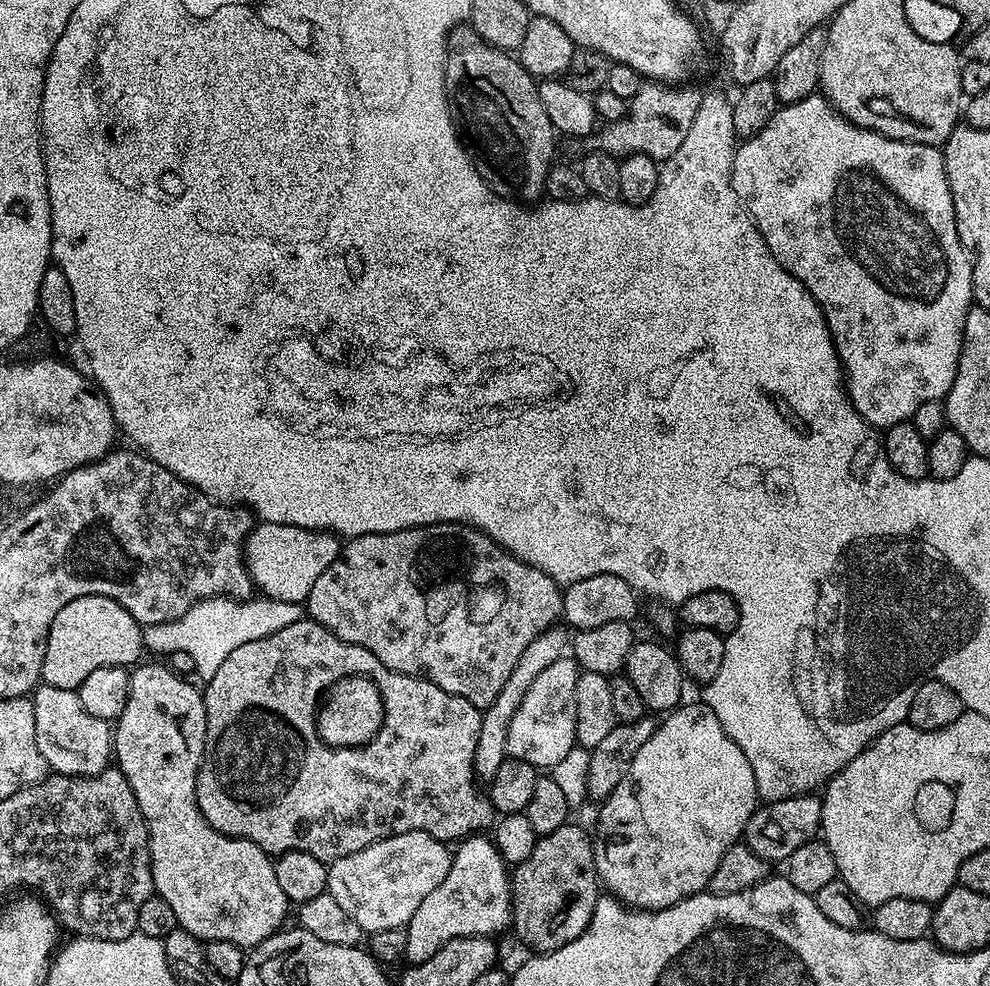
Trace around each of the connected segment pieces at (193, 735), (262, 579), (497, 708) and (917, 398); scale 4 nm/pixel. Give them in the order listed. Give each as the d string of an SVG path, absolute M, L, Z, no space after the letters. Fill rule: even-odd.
M163 663L143 664L131 673L128 701L114 724L114 760L130 782L148 827L155 895L170 902L177 925L200 941L234 942L251 950L285 927L290 902L282 894L282 886L278 886L273 857L254 842L236 840L211 828L196 805L196 771L204 759L206 734L206 706L201 689Z
M260 522L248 533L242 555L253 585L259 591L261 588L267 599L298 604L307 601L314 582L318 582L318 574L336 561L341 547L341 541L331 532Z
M564 626L547 628L545 632L538 634L538 638L534 638L534 642L530 642L530 646L526 646L526 650L522 650L522 658L518 658L510 678L506 678L506 686L502 686L498 698L482 712L481 730L478 733L477 749L474 750L475 774L481 781L491 782L494 774L498 774L498 770L504 765L508 756L508 727L526 690L530 690L530 682L534 682L534 678L538 678L538 674L542 674L546 666L554 666L554 662L565 659L569 652L570 632Z
M813 94L777 108L774 118L766 122L765 128L758 130L758 134L747 137L737 147L732 167L732 185L751 214L752 221L764 235L766 246L774 254L774 258L787 272L793 272L808 287L808 293L823 308L828 328L832 331L832 340L836 343L836 352L840 355L842 368L846 373L846 391L852 398L864 396L864 404L855 405L857 414L873 428L887 430L896 424L911 421L922 402L944 400L956 377L960 351L964 345L966 318L974 301L972 260L956 229L954 198L950 194L946 178L943 151L931 144L909 144L906 140L891 140L881 132L860 128L840 115L823 95Z

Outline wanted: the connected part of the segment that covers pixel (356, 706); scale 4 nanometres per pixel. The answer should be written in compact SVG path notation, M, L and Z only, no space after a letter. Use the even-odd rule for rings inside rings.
M344 676L327 689L316 714L316 733L329 748L358 748L373 740L384 725L384 697L371 678Z

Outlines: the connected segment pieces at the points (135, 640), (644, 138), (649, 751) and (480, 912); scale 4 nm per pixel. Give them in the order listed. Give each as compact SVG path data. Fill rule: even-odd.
M105 596L74 598L74 602L66 602L66 606L54 614L40 679L50 686L58 686L58 690L76 692L94 670L135 665L141 659L140 652L144 651L142 626L117 600Z
M664 82L641 83L638 94L627 105L628 113L617 118L613 124L601 127L599 151L623 158L634 154L646 154L657 162L670 159L674 150L682 146L690 125L694 122L694 114L698 114L701 93L692 88L669 86Z
M703 702L687 704L667 713L659 721L656 733L644 743L642 750L638 750L638 754L634 754L634 762L630 762L630 770L622 778L622 782L608 795L607 800L599 805L600 821L596 824L596 832L594 828L596 875L600 877L603 887L611 895L615 896L621 904L633 910L669 908L682 902L687 896L694 896L698 892L705 891L714 870L718 870L718 862L722 862L726 850L730 850L732 845L743 837L744 828L758 807L754 770L746 754L742 754L742 750L728 737L726 730L722 730L722 722L718 722L718 714L714 714L714 710L710 710L707 704Z
M484 834L471 835L459 845L460 849L455 849L452 865L446 878L442 878L442 882L438 882L438 886L434 886L434 890L430 890L430 894L426 894L426 898L422 898L418 910L414 910L414 918L410 918L410 922L404 928L406 934L404 960L409 965L424 964L428 960L430 950L440 948L446 942L454 939L455 936L495 937L496 932L502 931L504 927L507 929L511 925L510 872L504 859L498 854L495 843L489 837L487 840L486 836Z

